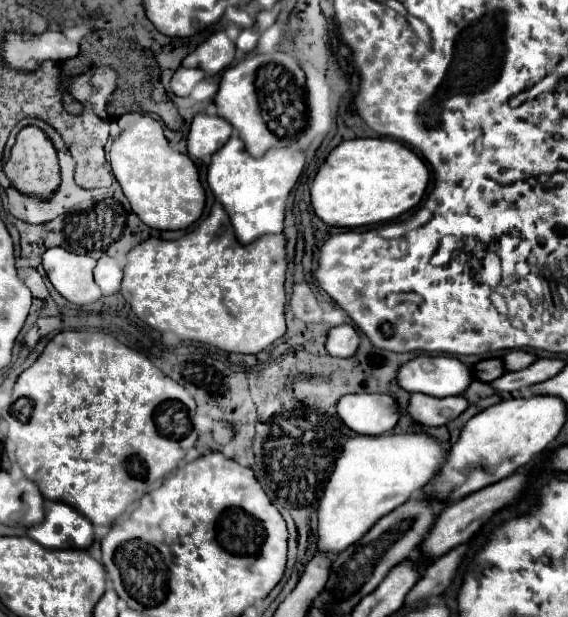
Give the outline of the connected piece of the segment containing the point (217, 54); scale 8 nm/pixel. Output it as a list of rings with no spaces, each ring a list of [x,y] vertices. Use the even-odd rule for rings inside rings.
[[[215,32],[205,42],[201,42],[185,60],[185,68],[201,68],[211,74],[223,72],[235,58],[235,44],[227,38],[227,34]]]

